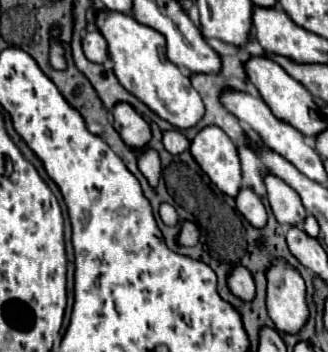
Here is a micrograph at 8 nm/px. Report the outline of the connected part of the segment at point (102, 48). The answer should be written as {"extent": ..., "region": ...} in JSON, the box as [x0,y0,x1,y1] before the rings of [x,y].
{"extent":[81,30,107,64],"region":[[[89,30],[81,42],[83,46],[83,52],[85,52],[85,58],[91,60],[91,62],[97,62],[97,64],[103,64],[107,60],[107,42],[105,38],[101,36],[99,30]]]}

